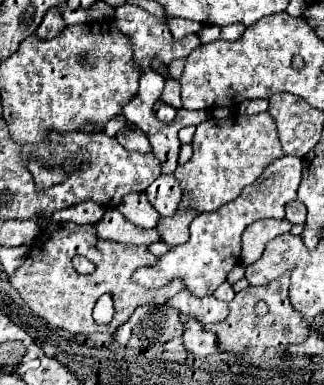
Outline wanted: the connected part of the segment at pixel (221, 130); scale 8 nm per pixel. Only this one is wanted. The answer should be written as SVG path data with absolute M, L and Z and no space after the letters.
M268 112L256 116L228 116L228 118L210 118L196 126L192 140L194 156L184 166L178 166L174 176L182 188L182 202L178 204L176 214L184 212L214 212L222 204L234 200L242 186L252 184L262 170L276 158L282 158L284 152L278 142L278 132L274 118Z

